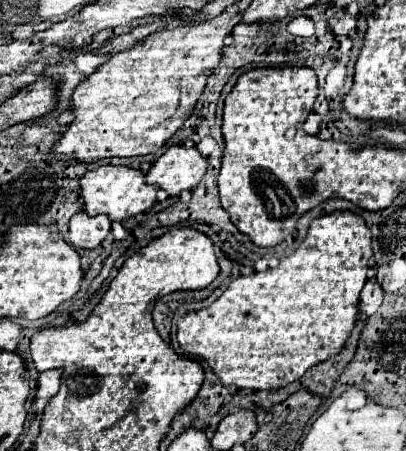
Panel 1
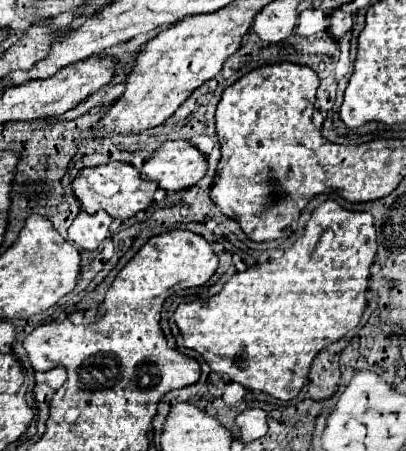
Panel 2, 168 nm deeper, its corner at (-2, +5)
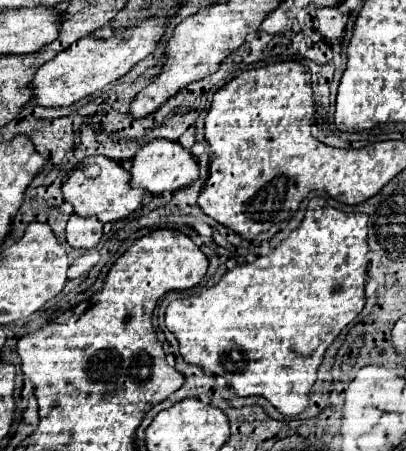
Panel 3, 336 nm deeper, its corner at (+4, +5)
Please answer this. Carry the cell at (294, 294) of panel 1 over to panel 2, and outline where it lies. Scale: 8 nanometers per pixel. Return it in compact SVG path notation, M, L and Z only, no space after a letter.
M324 201L306 223L304 235L280 259L270 259L236 273L220 293L206 301L180 303L174 319L184 337L184 347L196 349L222 377L288 401L298 395L310 371L312 359L334 341L354 329L366 309L366 285L376 255L376 231L370 213L342 209L336 201Z

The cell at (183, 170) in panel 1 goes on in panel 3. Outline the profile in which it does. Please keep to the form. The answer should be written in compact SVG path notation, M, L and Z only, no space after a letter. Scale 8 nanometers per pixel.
M154 139L154 141L146 143L134 155L130 177L132 177L130 179L132 187L146 189L152 195L162 195L164 191L176 191L176 189L182 189L182 187L194 183L200 177L200 171L198 171L198 163L194 161L192 153L188 149L184 149L180 143L168 141L168 139Z

